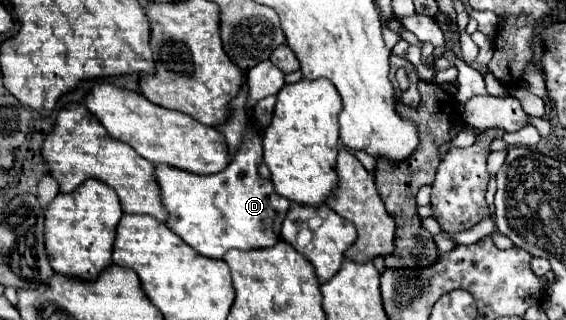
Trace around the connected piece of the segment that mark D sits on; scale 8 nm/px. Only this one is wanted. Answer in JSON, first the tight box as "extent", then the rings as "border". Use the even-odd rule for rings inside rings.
{"extent":[155,128,289,258],"border":[[[251,128],[245,134],[235,160],[217,174],[201,176],[183,172],[181,168],[169,168],[167,164],[155,166],[161,202],[169,212],[165,224],[193,250],[209,258],[223,258],[223,254],[231,248],[251,250],[275,244],[275,240],[279,240],[279,230],[289,208],[289,200],[279,198],[271,180],[257,174],[257,166],[263,160],[261,156],[261,136]]]}

